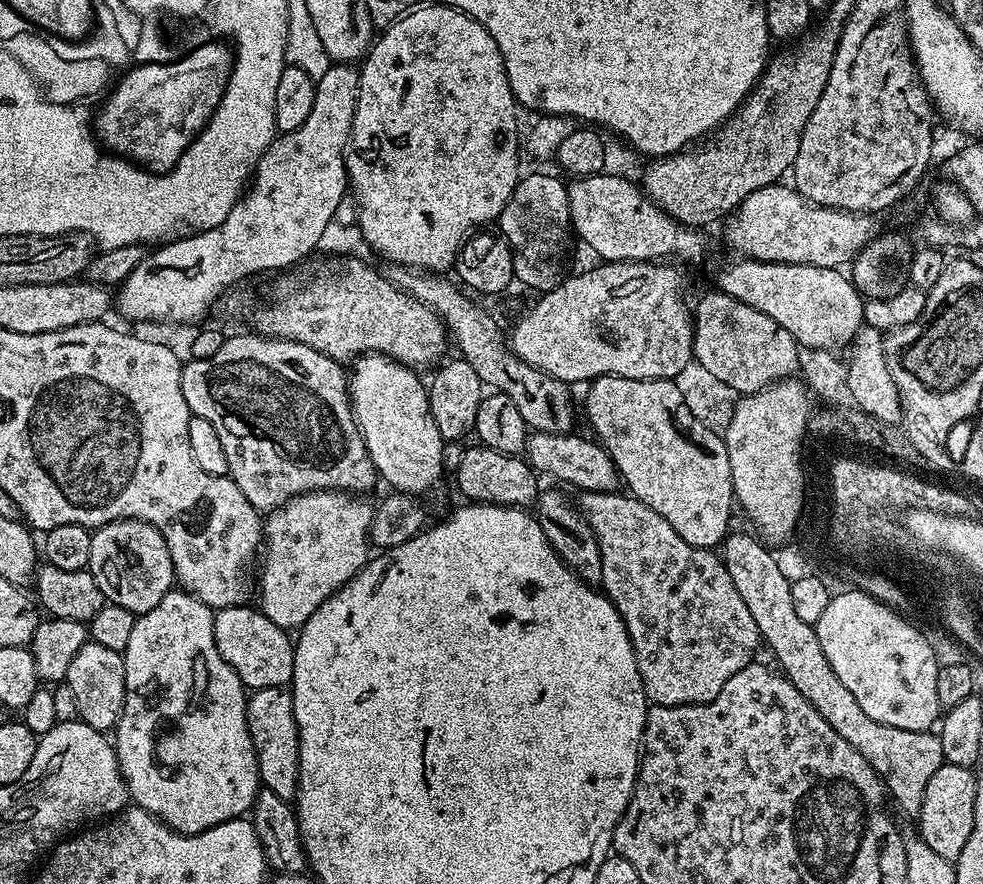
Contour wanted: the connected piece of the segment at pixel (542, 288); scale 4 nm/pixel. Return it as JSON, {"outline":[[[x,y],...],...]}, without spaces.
{"outline":[[[544,172],[525,173],[516,184],[513,194],[507,200],[507,204],[501,210],[496,222],[497,227],[500,226],[500,228],[498,227],[499,233],[511,248],[512,261],[514,262],[512,275],[518,284],[521,283],[543,294],[555,289],[565,279],[566,250],[570,244],[570,238],[572,239],[570,223],[567,183]]]}

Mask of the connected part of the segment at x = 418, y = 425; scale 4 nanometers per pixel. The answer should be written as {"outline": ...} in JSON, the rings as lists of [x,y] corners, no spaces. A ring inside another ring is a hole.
{"outline":[[[365,354],[355,361],[354,367],[356,369],[350,372],[348,381],[348,399],[352,402],[352,416],[370,454],[370,462],[374,462],[377,477],[383,483],[385,480],[390,486],[388,488],[397,493],[419,497],[420,492],[430,491],[439,482],[440,476],[445,475],[442,460],[445,440],[438,434],[438,426],[434,426],[434,414],[430,414],[425,381],[420,381],[413,369],[389,356]]]}

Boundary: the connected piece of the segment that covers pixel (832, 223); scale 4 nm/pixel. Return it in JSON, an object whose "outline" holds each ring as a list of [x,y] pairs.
{"outline":[[[784,182],[754,190],[727,217],[728,244],[733,253],[750,260],[805,264],[823,268],[851,265],[860,251],[878,235],[877,217],[866,212],[842,212],[810,202]]]}

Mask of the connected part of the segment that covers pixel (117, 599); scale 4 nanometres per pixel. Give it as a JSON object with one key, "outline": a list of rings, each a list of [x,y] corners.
{"outline":[[[115,520],[95,529],[86,571],[98,582],[107,603],[126,606],[137,614],[154,610],[174,588],[170,550],[166,550],[162,534],[144,520]]]}

